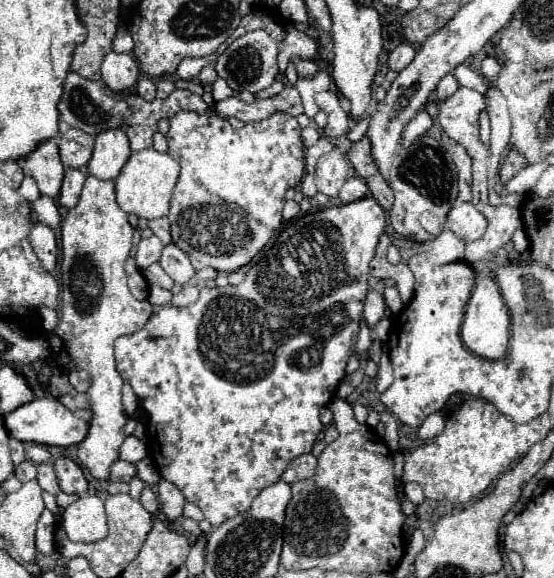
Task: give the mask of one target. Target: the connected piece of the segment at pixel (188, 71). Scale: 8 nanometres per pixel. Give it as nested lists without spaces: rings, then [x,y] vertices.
[[[209,55],[209,57],[199,57],[199,59],[183,59],[183,63],[179,65],[175,77],[187,79],[187,81],[197,79],[199,71],[201,71],[203,67],[207,67],[207,65],[215,65],[215,63],[213,63],[213,55]]]

